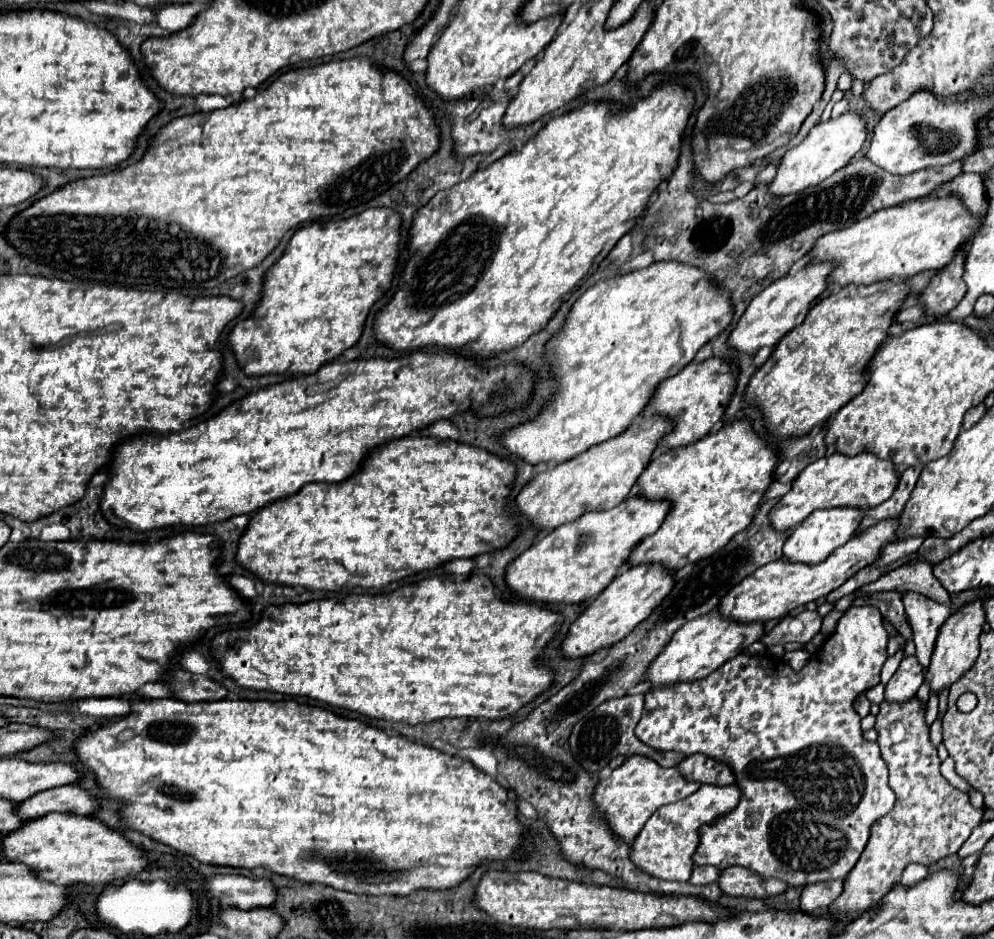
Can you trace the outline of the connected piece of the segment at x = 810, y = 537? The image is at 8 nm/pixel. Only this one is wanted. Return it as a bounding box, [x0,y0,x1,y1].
[783,508,863,564]

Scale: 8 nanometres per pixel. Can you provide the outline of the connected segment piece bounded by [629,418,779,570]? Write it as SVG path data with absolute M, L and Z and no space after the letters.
M745 418L725 424L721 430L711 432L693 444L673 448L653 458L639 478L639 486L641 486L639 494L651 500L667 500L673 504L673 508L667 514L667 520L661 524L661 528L653 536L647 536L631 552L629 564L637 566L637 564L651 562L651 564L663 564L669 570L679 570L691 562L709 558L717 550L725 548L735 534L743 532L751 524L757 506L765 496L769 484L777 480L775 478L777 460L779 460L777 448L761 440L753 430L753 422Z

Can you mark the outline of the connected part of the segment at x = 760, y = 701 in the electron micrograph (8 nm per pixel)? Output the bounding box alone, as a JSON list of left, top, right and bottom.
[635,606,895,886]

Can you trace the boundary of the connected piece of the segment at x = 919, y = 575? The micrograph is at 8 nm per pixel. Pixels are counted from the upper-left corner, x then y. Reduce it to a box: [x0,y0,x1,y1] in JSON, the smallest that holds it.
[855,560,951,604]

